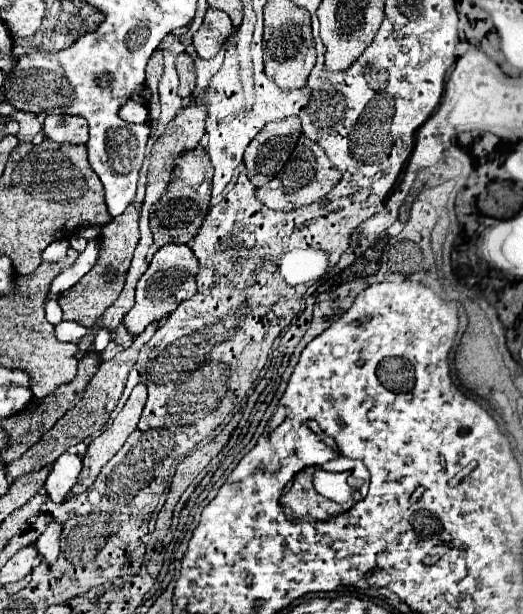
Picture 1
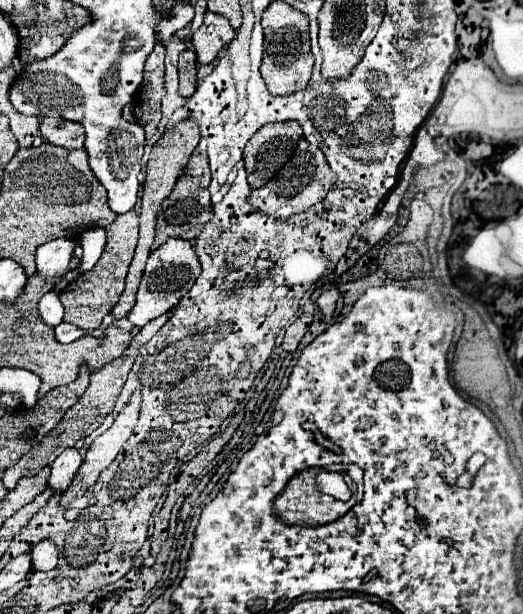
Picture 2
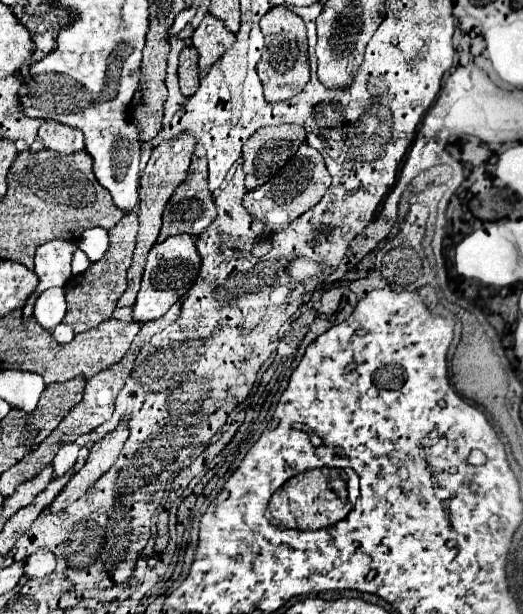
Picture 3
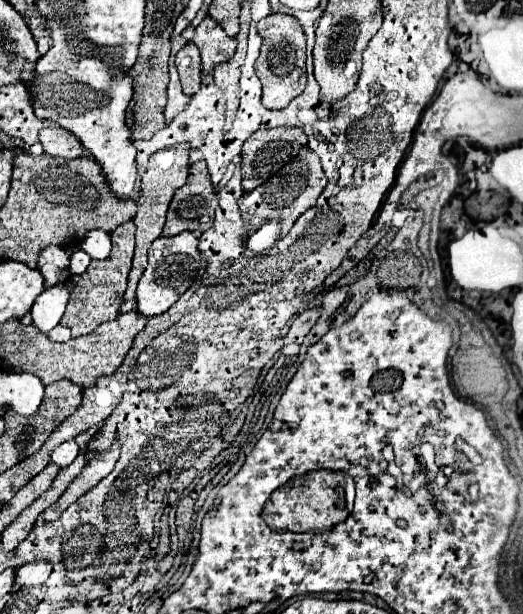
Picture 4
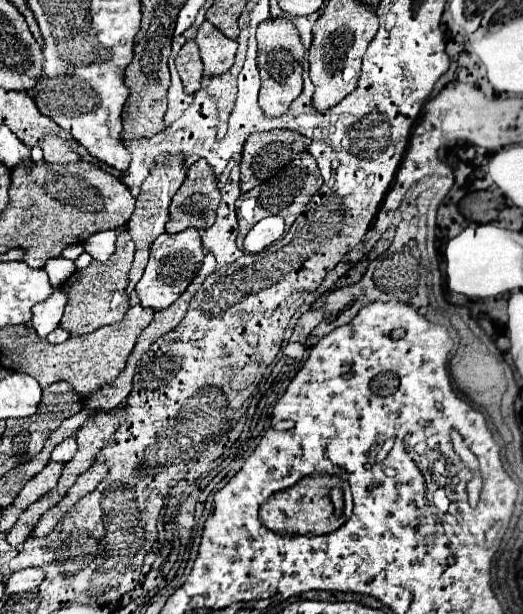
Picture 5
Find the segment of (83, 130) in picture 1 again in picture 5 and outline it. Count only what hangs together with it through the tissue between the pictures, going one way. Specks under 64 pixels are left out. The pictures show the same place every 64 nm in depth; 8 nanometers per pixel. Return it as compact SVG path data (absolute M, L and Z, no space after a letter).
M48 136L48 140L44 140L42 150L46 164L72 164L80 160L80 156L76 156L76 152L72 152L72 148L64 144L64 140L58 140L58 136Z

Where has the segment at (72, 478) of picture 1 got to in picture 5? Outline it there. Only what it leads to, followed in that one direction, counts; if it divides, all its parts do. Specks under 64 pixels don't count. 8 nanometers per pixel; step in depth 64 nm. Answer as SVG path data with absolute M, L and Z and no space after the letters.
M66 438L62 440L54 452L52 452L52 460L58 460L58 462L68 462L76 452L76 440L74 438Z

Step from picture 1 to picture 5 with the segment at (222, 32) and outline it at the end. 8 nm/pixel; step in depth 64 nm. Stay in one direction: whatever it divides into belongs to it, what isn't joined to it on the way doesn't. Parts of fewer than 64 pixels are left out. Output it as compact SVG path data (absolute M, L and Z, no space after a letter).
M204 20L204 24L198 28L198 36L194 42L200 48L204 76L214 78L230 70L236 54L236 40L226 38L218 28L214 28L208 20Z

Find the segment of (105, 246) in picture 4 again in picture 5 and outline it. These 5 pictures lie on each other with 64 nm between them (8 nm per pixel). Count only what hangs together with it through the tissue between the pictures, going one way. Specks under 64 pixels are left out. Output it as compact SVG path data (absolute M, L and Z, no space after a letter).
M112 228L104 232L96 232L84 242L84 250L94 258L94 260L108 260L114 250L116 250L116 236L122 232L122 228Z

